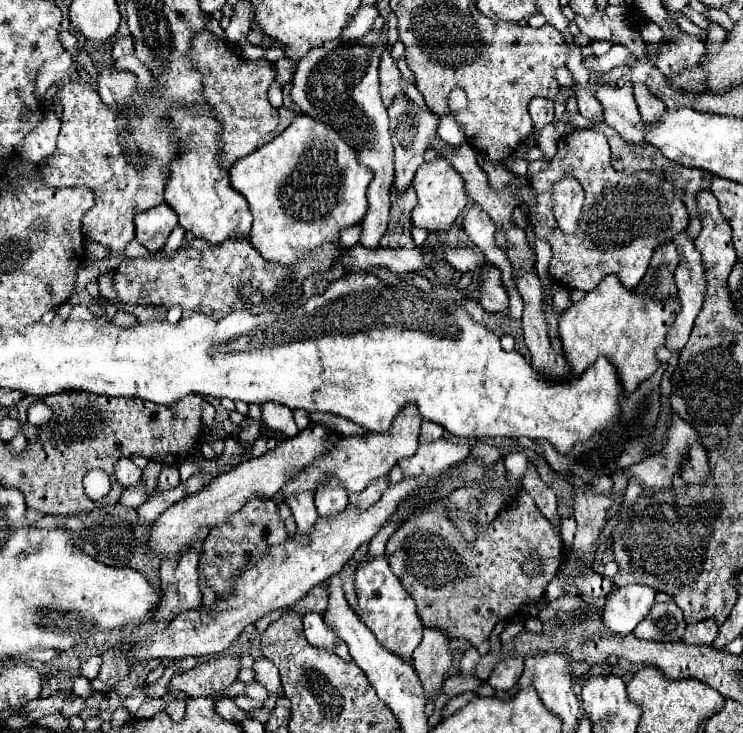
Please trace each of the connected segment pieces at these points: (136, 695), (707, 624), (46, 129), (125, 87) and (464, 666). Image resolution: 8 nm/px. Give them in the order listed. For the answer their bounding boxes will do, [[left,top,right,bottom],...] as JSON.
[[124,688,148,714],[682,620,718,646],[18,112,60,164],[98,66,138,108],[460,648,480,676]]

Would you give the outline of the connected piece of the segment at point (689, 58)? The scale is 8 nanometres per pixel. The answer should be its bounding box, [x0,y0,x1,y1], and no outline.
[656,32,704,76]

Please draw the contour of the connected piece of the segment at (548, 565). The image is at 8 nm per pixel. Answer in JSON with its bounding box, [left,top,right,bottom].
[386,490,562,646]

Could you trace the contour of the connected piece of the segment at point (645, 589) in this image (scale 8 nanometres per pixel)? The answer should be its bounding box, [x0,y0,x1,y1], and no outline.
[602,584,656,634]

